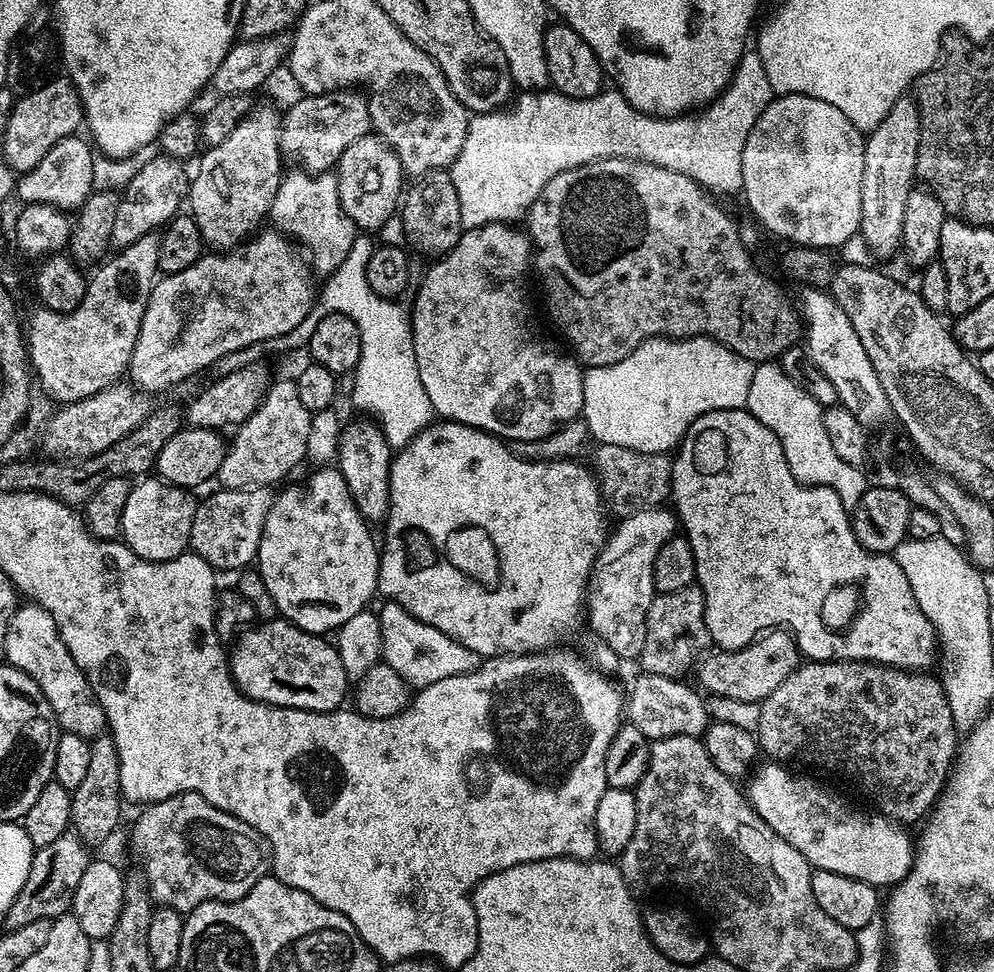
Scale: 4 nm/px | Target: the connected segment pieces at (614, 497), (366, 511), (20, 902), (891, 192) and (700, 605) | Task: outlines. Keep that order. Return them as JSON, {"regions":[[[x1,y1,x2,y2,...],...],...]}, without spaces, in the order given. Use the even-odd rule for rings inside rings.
{"regions":[[[602,444,595,450,594,475,600,481,600,495,611,515,613,512,616,518,623,518,643,508,663,505,671,497,673,461,665,453,635,452,613,444]],[[370,420,354,422,341,431,337,463,343,474,347,488,359,508,359,512,369,523,385,521,389,510,389,470,393,451,386,442,384,432,378,424]],[[75,830,64,832,62,838,50,842,50,846,35,849,26,886,22,886,18,898,14,898,10,910,3,916,3,927,17,928,39,920,53,921,57,916,65,915,72,907,74,890,78,890,82,874,86,874,86,866,90,859,88,852,89,845,84,843,84,839]],[[901,98,898,102,894,102,894,106,890,106,890,114,886,114,886,118,882,118,882,122,878,122,878,126,874,131,867,133,864,141,864,169,862,170,862,214,860,215,860,231,859,239,864,239,864,244,877,256,880,260,888,260,892,255,897,255,901,249,900,239,902,238,902,214,906,211,906,197,909,196,910,190,914,187,914,181,917,179,916,163,918,162,918,142,920,141,920,111,916,105,915,99]],[[696,584,686,586,682,590,659,593,650,602,650,610,646,614,646,646,642,646,639,667,650,676,683,677,684,671,691,669,709,651,712,639,706,630,704,617,704,595]]]}

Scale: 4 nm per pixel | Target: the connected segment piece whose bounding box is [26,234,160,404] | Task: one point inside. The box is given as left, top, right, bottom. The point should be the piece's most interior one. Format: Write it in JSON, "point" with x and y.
{"point":[74,354]}

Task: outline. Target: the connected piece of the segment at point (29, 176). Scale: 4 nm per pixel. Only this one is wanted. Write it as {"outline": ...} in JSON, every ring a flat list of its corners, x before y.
{"outline":[[83,135,62,138,62,142,58,142,54,150,50,150,50,154,46,154,46,158,42,158,42,162,34,166,34,170,23,173,17,179,15,195,21,196,24,204,49,204,61,210,79,209,94,191,93,155,93,145]]}

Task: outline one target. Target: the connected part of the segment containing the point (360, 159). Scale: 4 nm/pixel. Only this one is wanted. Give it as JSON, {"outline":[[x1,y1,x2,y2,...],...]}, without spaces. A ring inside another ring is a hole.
{"outline":[[369,134,354,138,354,142,350,142,346,150,342,150,334,171,339,201,357,229,364,232,378,230,391,217,395,217,402,198,402,189,405,187,406,173,398,162,396,151,381,136]]}

